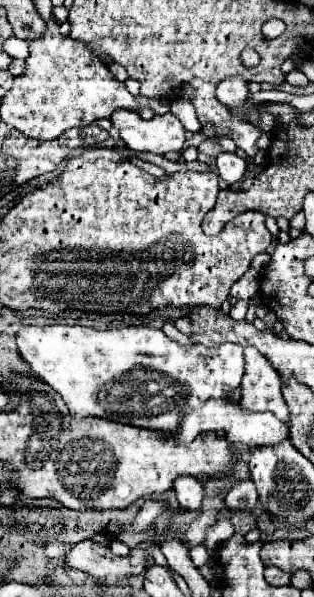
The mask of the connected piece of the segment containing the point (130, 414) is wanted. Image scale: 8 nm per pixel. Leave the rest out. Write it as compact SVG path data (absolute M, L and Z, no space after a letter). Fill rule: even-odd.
M22 326L18 336L18 350L22 354L22 358L32 366L34 376L38 376L40 380L44 380L48 386L52 386L62 400L66 402L70 414L74 418L88 418L88 416L98 416L98 418L106 418L106 420L114 420L114 422L122 422L122 424L132 424L132 426L142 426L142 428L152 428L152 430L160 430L166 434L176 434L176 440L182 444L190 444L198 434L202 432L218 432L224 430L228 436L230 444L242 442L248 446L262 446L262 444L278 444L282 440L288 438L288 430L286 426L282 426L282 420L274 418L274 414L270 412L250 412L246 408L242 408L240 402L230 402L226 398L226 394L230 390L240 388L242 382L242 374L244 374L244 354L242 354L242 346L234 346L234 344L222 344L218 348L208 348L202 344L194 344L192 348L184 348L176 342L172 342L162 330L158 328L150 328L150 326L122 326L122 328L110 328L110 330L94 330L94 328L84 328L84 326Z

